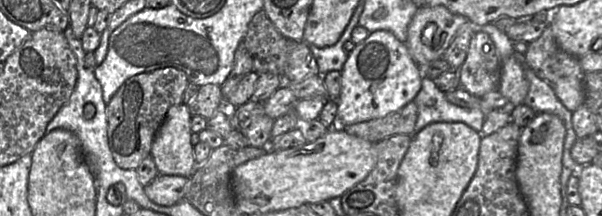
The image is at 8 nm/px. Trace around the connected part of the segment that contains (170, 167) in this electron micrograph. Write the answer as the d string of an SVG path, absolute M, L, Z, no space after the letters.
M186 104L168 109L150 152L159 174L192 176L197 164L191 142L191 118Z

